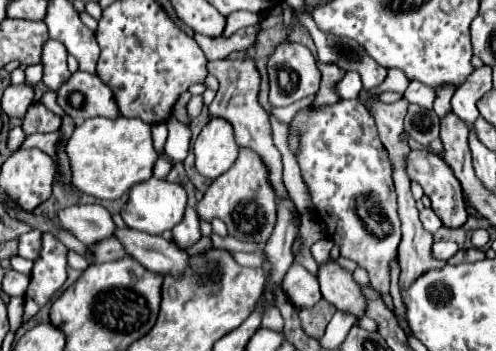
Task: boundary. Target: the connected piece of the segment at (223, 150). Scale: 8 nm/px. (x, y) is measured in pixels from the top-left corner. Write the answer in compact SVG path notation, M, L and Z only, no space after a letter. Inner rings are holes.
M212 118L194 142L196 170L214 180L224 174L238 158L238 144L232 134L232 126L222 118Z

